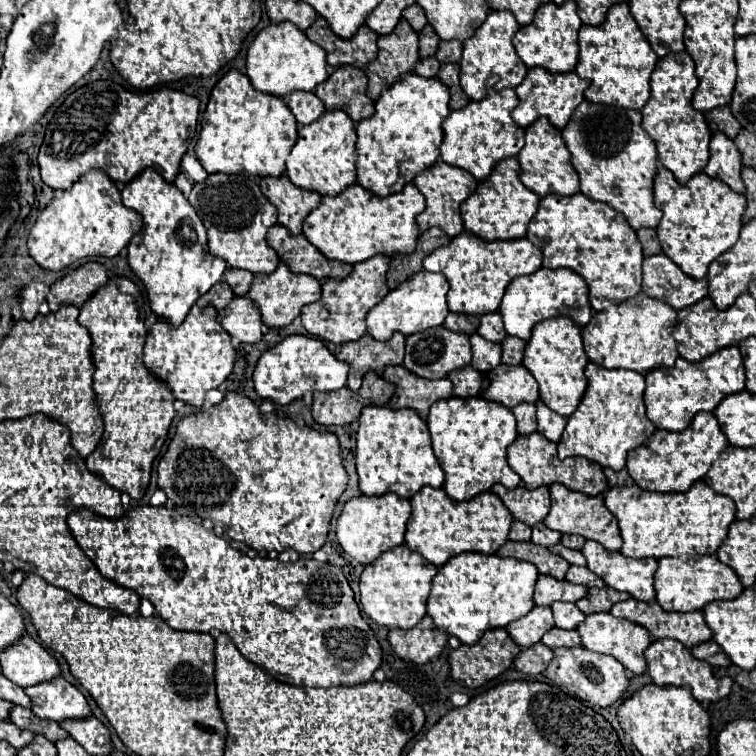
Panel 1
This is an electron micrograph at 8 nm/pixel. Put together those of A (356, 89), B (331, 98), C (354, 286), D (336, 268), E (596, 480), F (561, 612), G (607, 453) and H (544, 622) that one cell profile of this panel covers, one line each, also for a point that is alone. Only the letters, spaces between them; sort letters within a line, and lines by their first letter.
A B
C
D
E
F
G
H

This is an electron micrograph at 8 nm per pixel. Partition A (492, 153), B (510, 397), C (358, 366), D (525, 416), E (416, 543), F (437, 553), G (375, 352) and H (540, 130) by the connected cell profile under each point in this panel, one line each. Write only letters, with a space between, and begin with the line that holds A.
A
B
C G
D
E F
H

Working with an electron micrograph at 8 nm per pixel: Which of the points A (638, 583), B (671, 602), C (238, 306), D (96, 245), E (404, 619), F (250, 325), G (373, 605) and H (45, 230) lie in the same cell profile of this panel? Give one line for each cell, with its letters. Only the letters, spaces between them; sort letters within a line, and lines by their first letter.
A
B
C F
D H
E G

